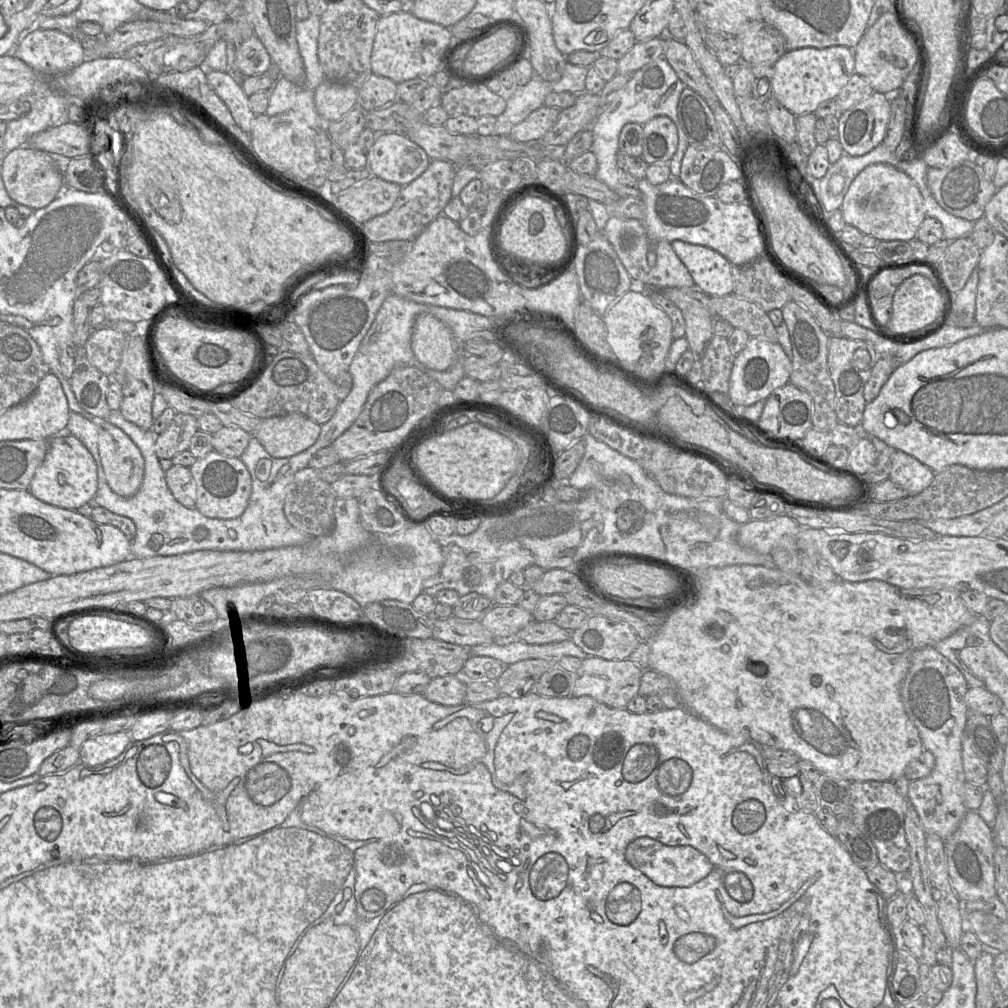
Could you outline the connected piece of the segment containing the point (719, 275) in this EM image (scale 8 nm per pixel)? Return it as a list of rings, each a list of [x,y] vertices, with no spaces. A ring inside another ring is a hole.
[[[681,240],[671,245],[698,289],[709,296],[733,294],[732,264],[723,255],[712,248]]]

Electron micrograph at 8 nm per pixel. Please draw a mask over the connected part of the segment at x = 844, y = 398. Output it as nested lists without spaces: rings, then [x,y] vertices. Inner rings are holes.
[[[830,337],[828,341],[828,372],[835,387],[835,412],[837,420],[849,427],[859,428],[866,400],[864,389],[878,356],[878,348],[872,343],[851,340],[846,337]]]

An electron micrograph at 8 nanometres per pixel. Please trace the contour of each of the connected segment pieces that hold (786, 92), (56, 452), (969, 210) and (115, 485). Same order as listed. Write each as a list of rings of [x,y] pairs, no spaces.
[[[845,46],[805,47],[787,51],[775,64],[772,95],[793,115],[814,113],[825,101],[836,99],[855,73],[853,49]]]
[[[69,433],[49,439],[49,449],[29,486],[30,493],[47,504],[77,510],[93,500],[97,492],[97,468],[87,448]]]
[[[973,157],[946,167],[928,167],[926,182],[932,196],[945,211],[972,222],[984,216],[987,203],[997,191],[993,181],[986,178]]]
[[[106,420],[98,427],[98,451],[110,489],[121,497],[131,497],[144,478],[144,459],[138,447],[119,428]]]

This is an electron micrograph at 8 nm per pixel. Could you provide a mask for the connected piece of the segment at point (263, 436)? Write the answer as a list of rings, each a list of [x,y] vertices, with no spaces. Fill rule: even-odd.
[[[288,413],[261,419],[254,433],[265,451],[273,458],[289,458],[312,446],[319,437],[321,425],[299,414]]]

